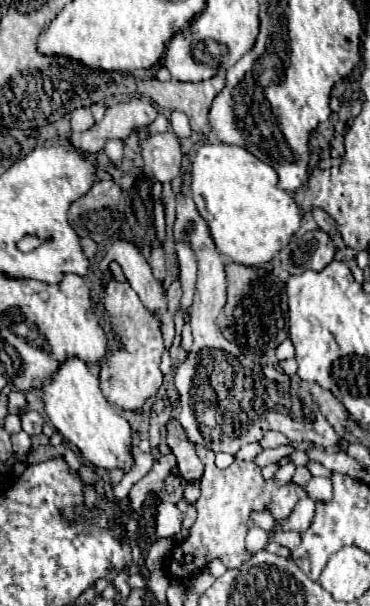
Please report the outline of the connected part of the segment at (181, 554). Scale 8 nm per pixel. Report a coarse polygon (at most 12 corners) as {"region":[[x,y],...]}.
{"region":[[203,462],[191,536],[165,568],[173,580],[197,576],[213,560],[239,568],[251,512],[283,522],[303,486],[265,480],[255,462]]}

